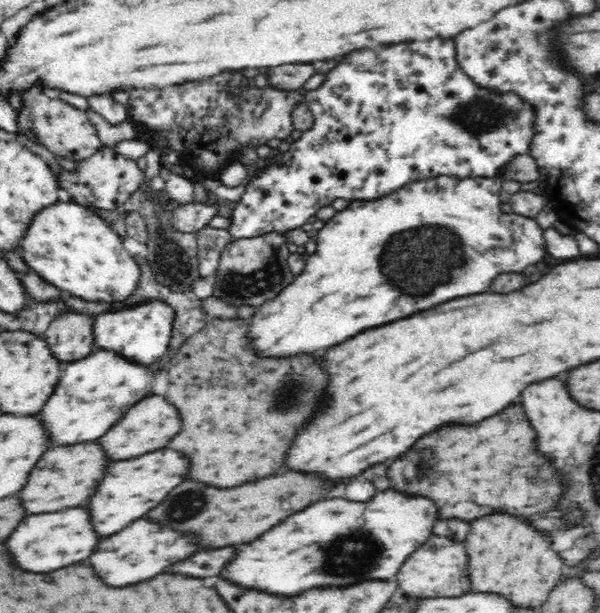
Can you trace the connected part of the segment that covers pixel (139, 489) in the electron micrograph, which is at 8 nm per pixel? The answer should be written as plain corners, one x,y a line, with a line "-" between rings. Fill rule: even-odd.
171,448
149,452
131,460
111,462
97,486
97,492
87,504
93,530
99,536
107,536
117,532
117,528
125,528
129,520
143,518
143,514
149,512
153,504
159,504
181,480
185,480
185,458

